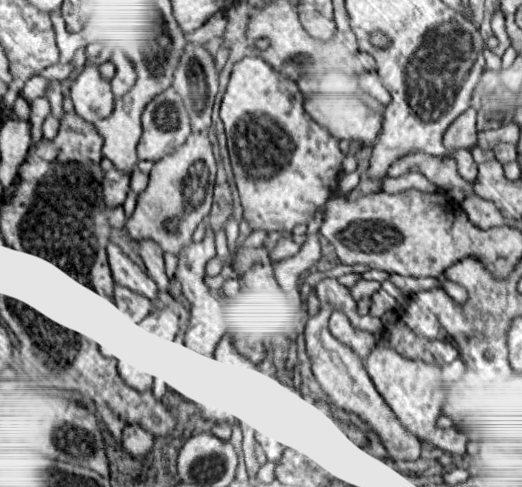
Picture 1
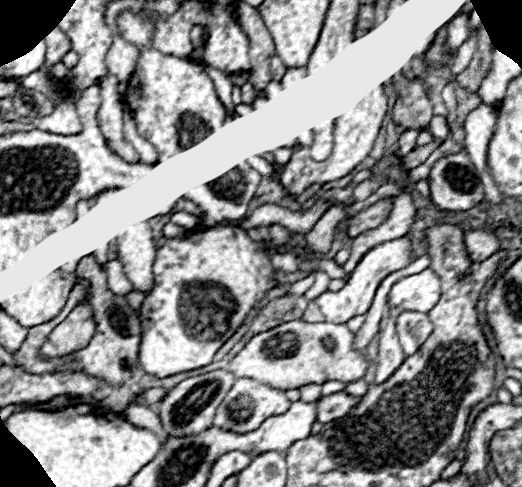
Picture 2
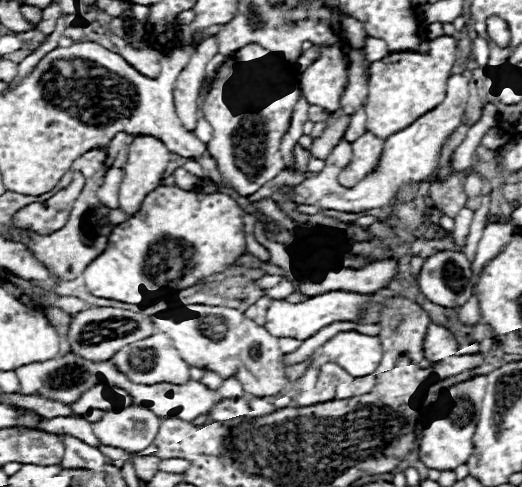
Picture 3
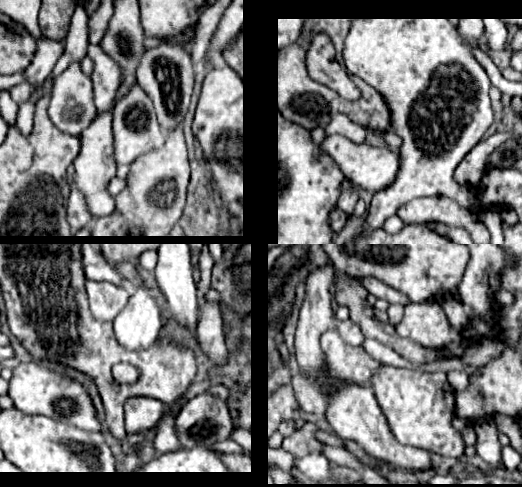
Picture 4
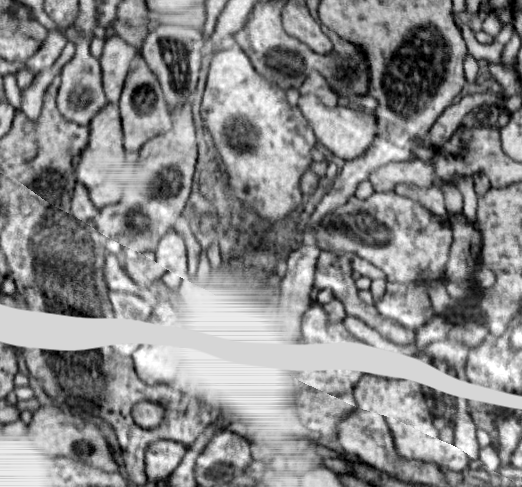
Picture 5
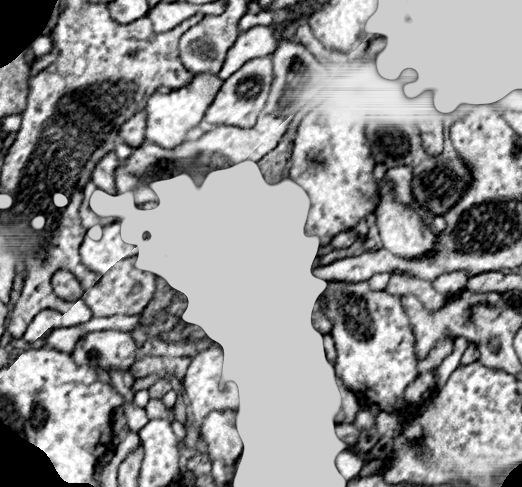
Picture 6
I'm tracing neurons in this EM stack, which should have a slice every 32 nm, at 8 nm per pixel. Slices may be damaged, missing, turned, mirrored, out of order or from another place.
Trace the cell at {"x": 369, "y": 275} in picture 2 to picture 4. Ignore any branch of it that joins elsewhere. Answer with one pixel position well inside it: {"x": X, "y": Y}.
{"x": 173, "y": 273}

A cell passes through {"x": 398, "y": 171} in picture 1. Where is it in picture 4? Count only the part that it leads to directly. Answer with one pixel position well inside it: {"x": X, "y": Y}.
{"x": 442, "y": 210}

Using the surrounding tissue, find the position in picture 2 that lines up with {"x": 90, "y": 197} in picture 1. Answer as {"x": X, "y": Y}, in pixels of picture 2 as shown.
{"x": 351, "y": 421}

